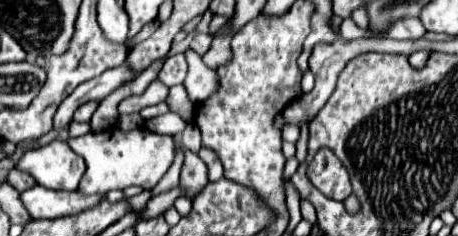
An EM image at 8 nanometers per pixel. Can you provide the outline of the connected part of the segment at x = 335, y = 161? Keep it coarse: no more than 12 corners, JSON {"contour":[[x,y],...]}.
{"contour":[[322,147],[308,165],[312,184],[329,198],[352,193],[347,170]]}

